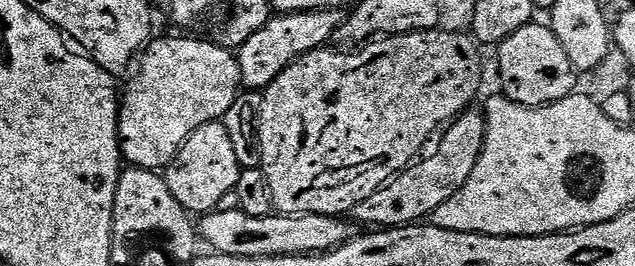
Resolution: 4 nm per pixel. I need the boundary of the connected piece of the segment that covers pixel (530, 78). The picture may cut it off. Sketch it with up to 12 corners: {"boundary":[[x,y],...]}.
{"boundary":[[547,23],[499,44],[500,84],[541,108],[577,91],[576,67]]}

